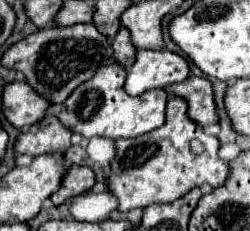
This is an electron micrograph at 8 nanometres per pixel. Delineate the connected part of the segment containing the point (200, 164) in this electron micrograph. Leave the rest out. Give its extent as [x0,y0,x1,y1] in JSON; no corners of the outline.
[107,97,229,211]

